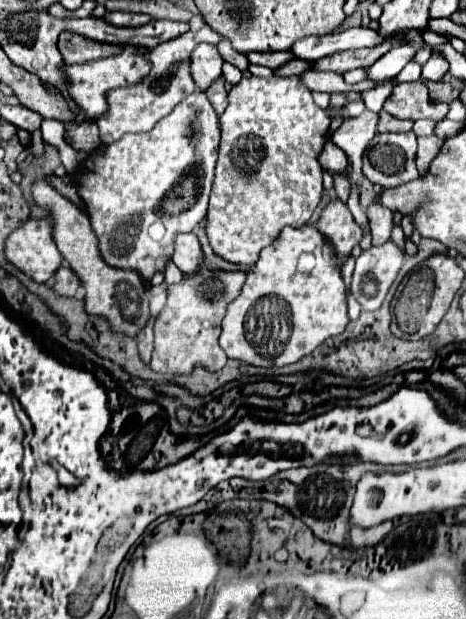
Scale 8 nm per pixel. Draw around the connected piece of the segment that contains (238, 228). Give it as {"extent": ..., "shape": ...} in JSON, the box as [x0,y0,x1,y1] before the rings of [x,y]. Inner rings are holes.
{"extent":[205,76,331,266],"shape":[[[299,76],[281,78],[241,78],[229,92],[229,106],[219,116],[221,144],[219,160],[215,166],[213,192],[209,212],[205,218],[205,232],[217,256],[227,262],[251,266],[257,262],[259,252],[279,238],[285,226],[303,226],[309,222],[313,210],[323,194],[323,170],[317,156],[323,148],[323,134],[331,120],[323,108],[313,102],[311,92],[303,86]]]}

